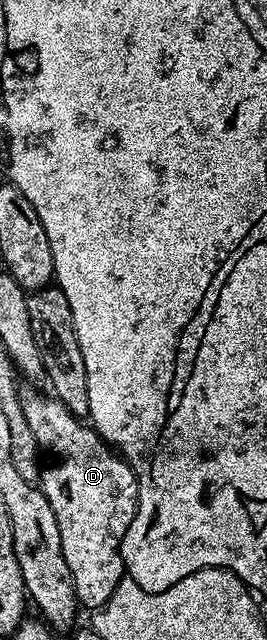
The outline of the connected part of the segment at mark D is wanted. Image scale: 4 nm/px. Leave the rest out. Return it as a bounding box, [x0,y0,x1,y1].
[20,386,137,610]

